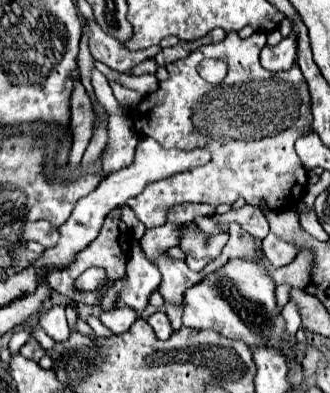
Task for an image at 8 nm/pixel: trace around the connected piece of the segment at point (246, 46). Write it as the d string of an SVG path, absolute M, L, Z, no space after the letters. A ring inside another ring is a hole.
M227 32L223 42L201 46L193 50L187 58L167 64L165 68L169 72L169 78L159 82L159 88L153 94L143 96L139 104L135 104L129 110L133 128L139 136L151 136L165 148L181 148L181 150L205 148L207 152L211 152L209 164L173 174L165 180L151 182L149 186L143 188L139 196L127 202L135 212L135 216L139 216L139 220L145 224L145 228L163 226L169 208L187 202L203 202L219 206L219 204L233 204L237 198L243 198L247 204L253 206L259 206L261 202L267 202L269 206L275 208L285 208L285 206L289 208L299 204L307 184L307 170L297 158L295 140L311 132L311 96L297 64L293 64L293 68L285 72L269 72L261 68L259 52L263 46L265 46L263 32L255 32L245 40L239 38L237 32ZM203 58L223 58L229 64L229 72L221 84L213 86L201 80L201 76L197 74L197 64Z

